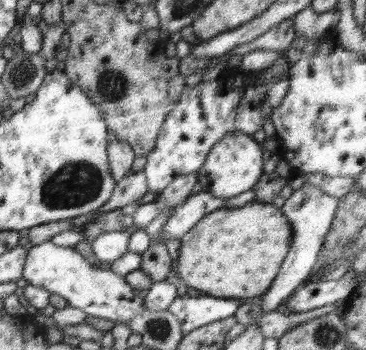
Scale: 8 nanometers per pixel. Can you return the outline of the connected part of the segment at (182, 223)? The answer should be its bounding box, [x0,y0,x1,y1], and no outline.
[163,190,254,239]

